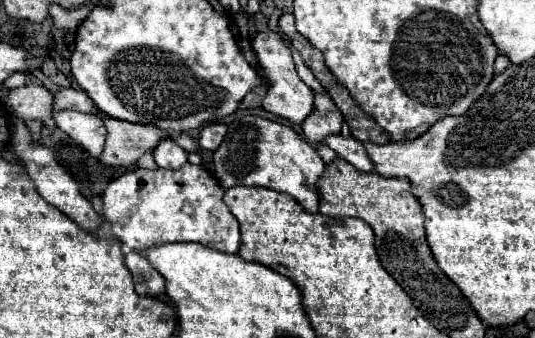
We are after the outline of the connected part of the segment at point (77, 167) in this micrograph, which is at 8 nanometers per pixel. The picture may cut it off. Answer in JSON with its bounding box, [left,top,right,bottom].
[52,141,122,199]

